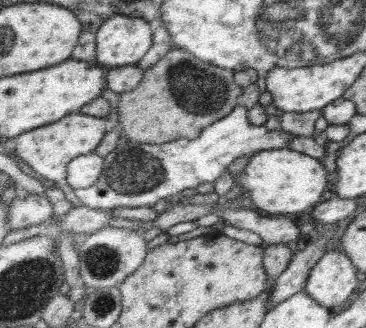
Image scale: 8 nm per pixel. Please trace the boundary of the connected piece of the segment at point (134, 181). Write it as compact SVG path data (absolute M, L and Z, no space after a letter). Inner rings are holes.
M239 105L228 117L208 126L199 138L180 138L165 144L143 143L136 140L123 140L109 156L104 157L107 161L104 176L91 188L77 189L77 196L85 207L93 209L117 209L117 208L143 208L155 207L161 200L169 199L171 196L181 195L187 189L197 189L205 183L216 183L230 172L231 166L239 161L244 155L253 155L264 150L282 149L297 137L288 130L273 130L272 127L252 123L250 110L246 106Z

